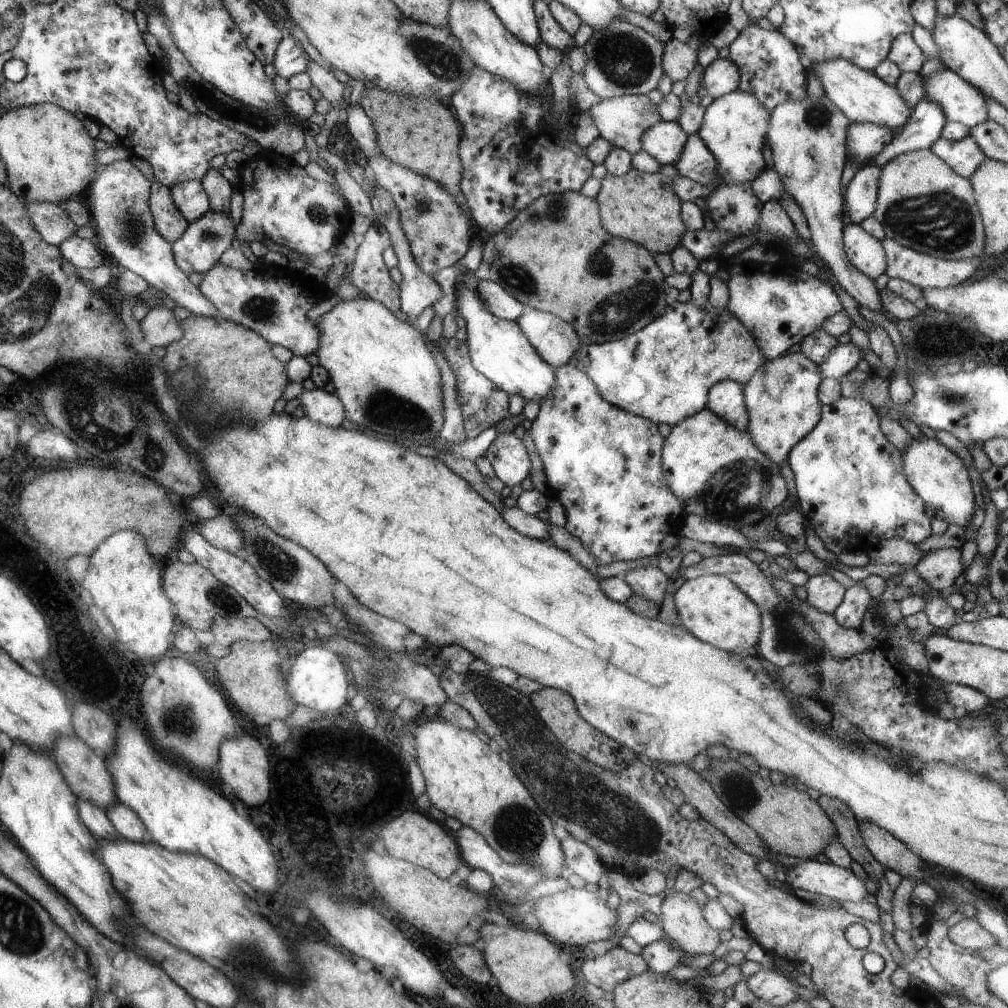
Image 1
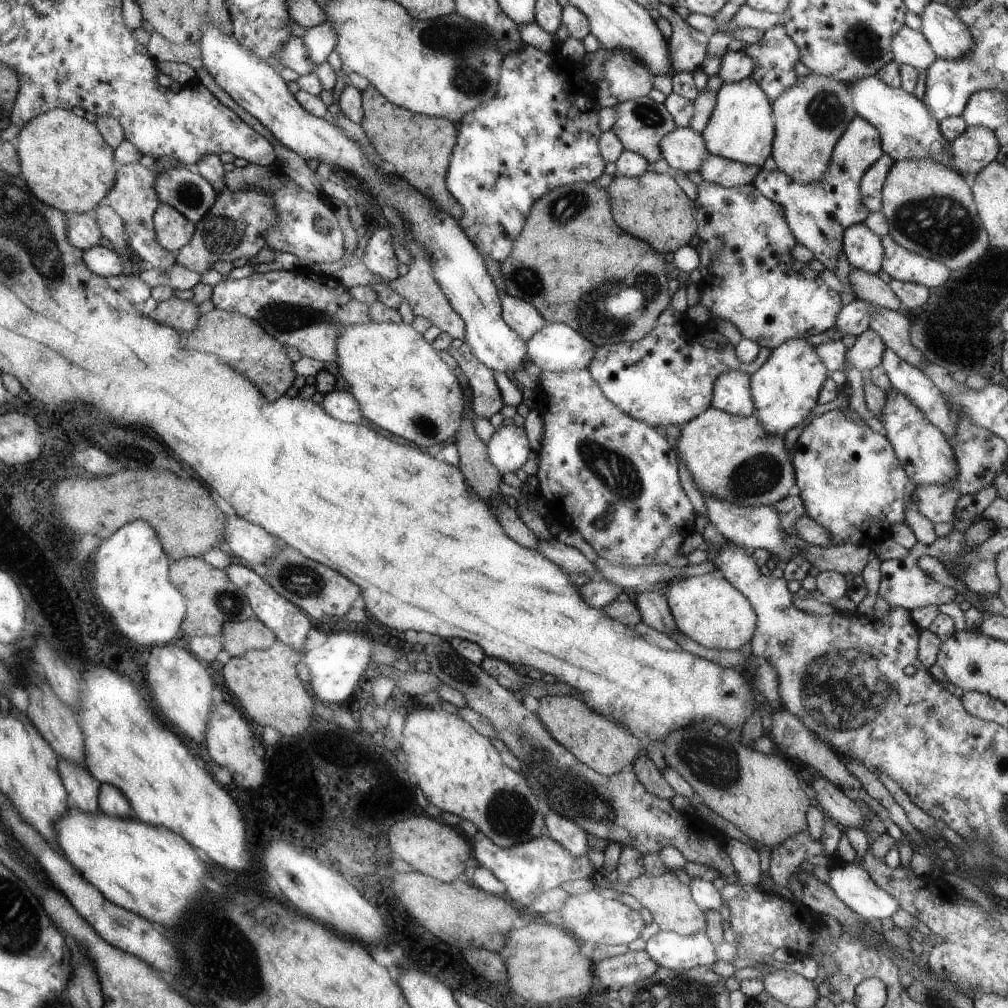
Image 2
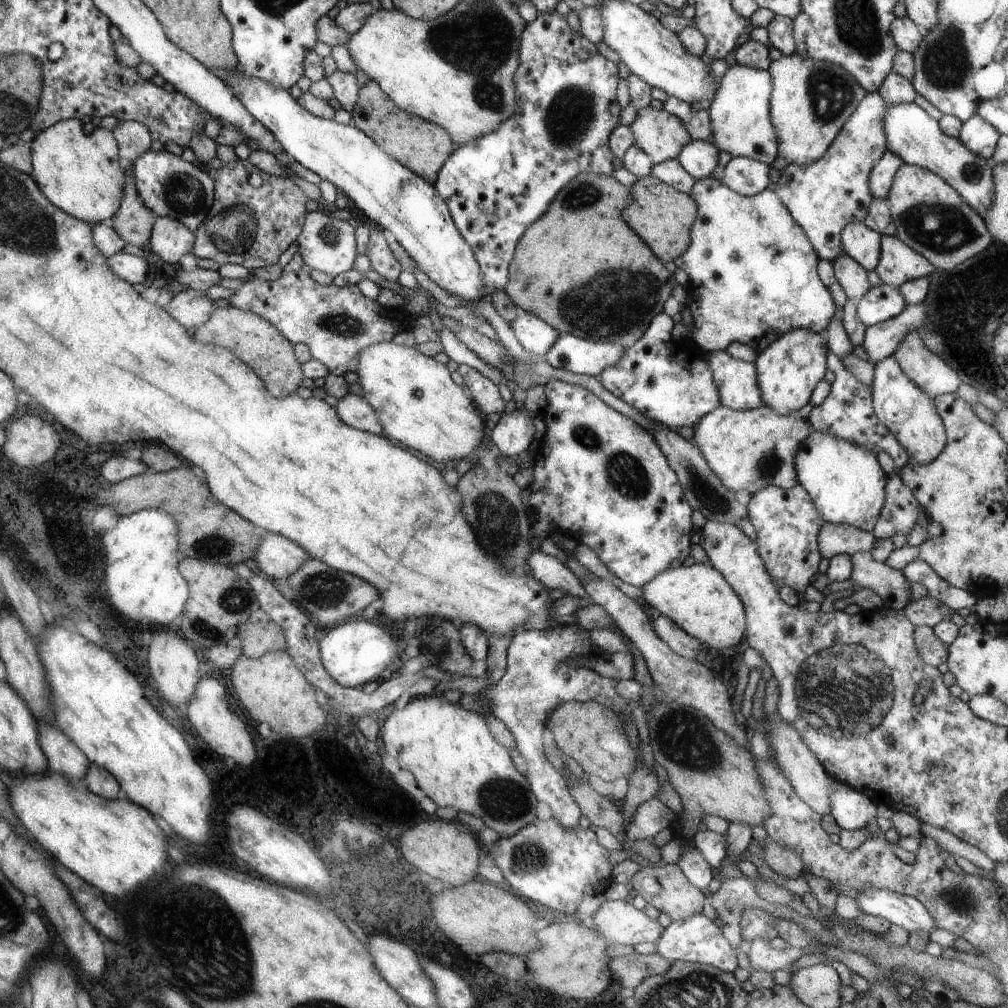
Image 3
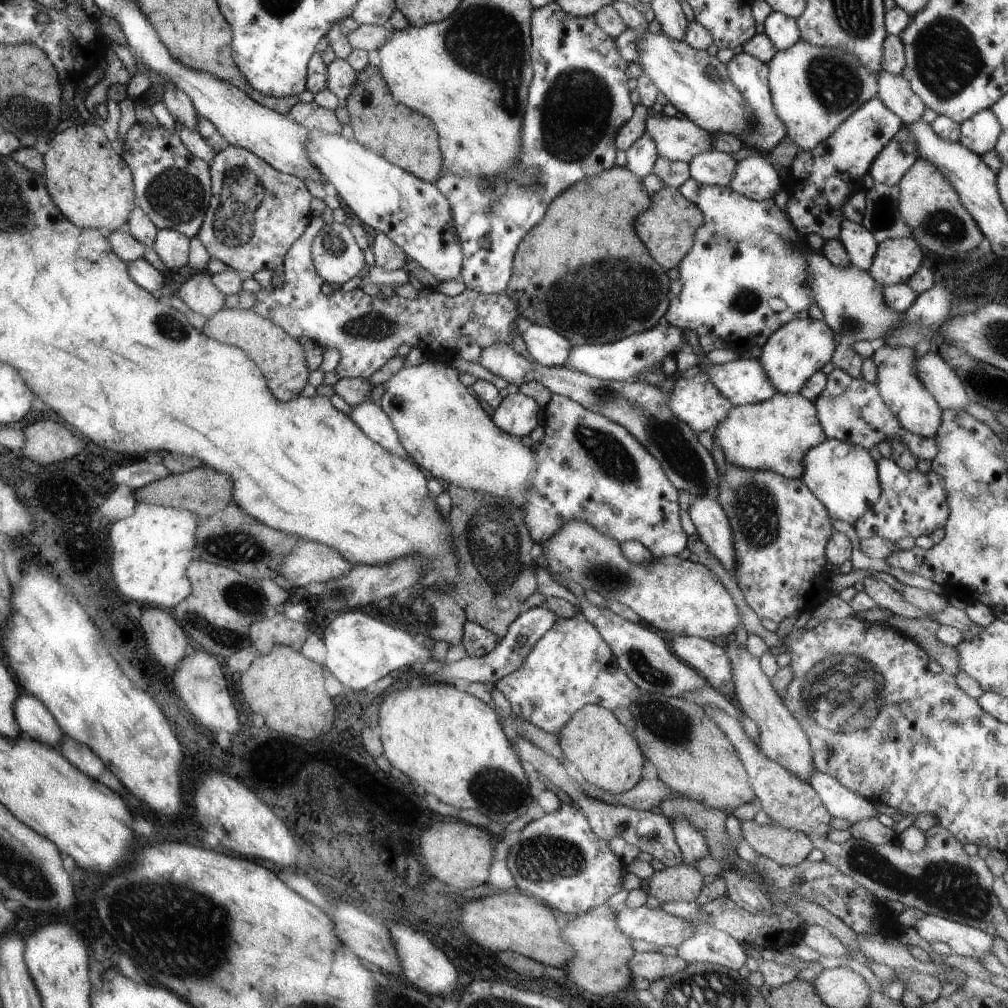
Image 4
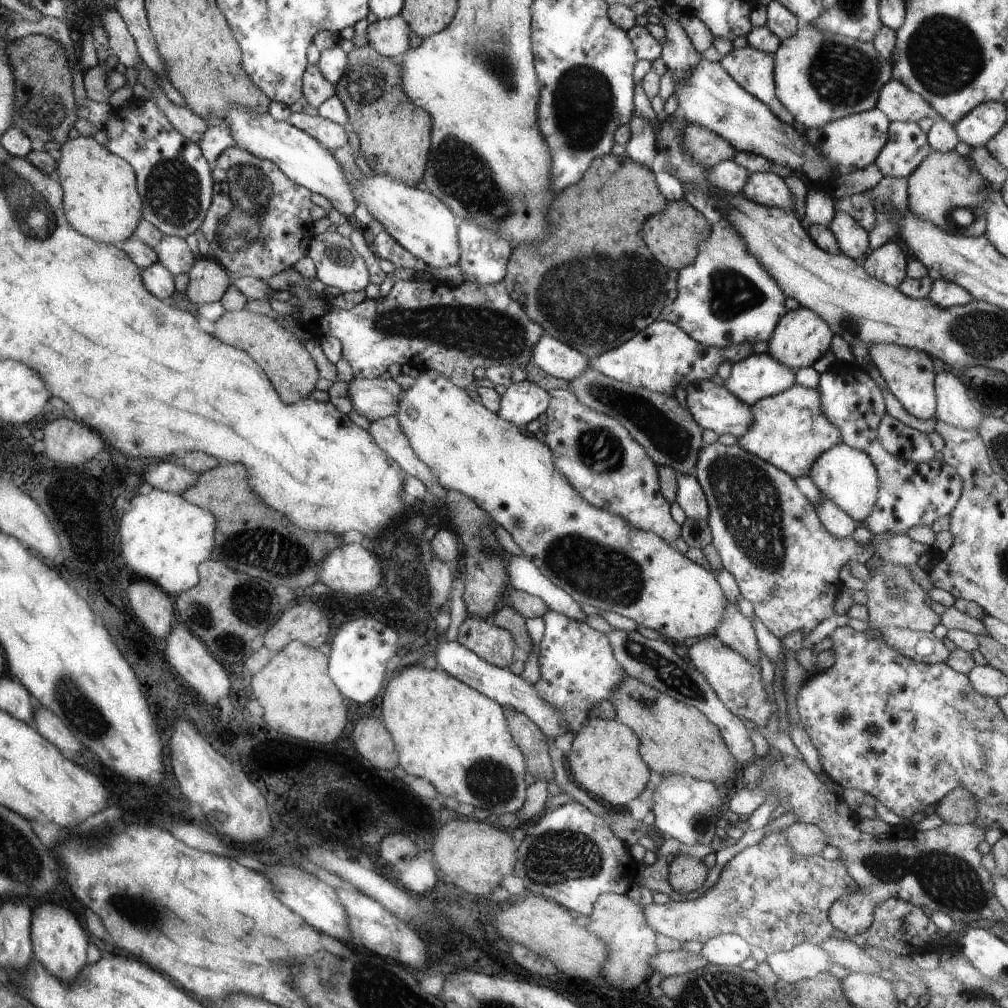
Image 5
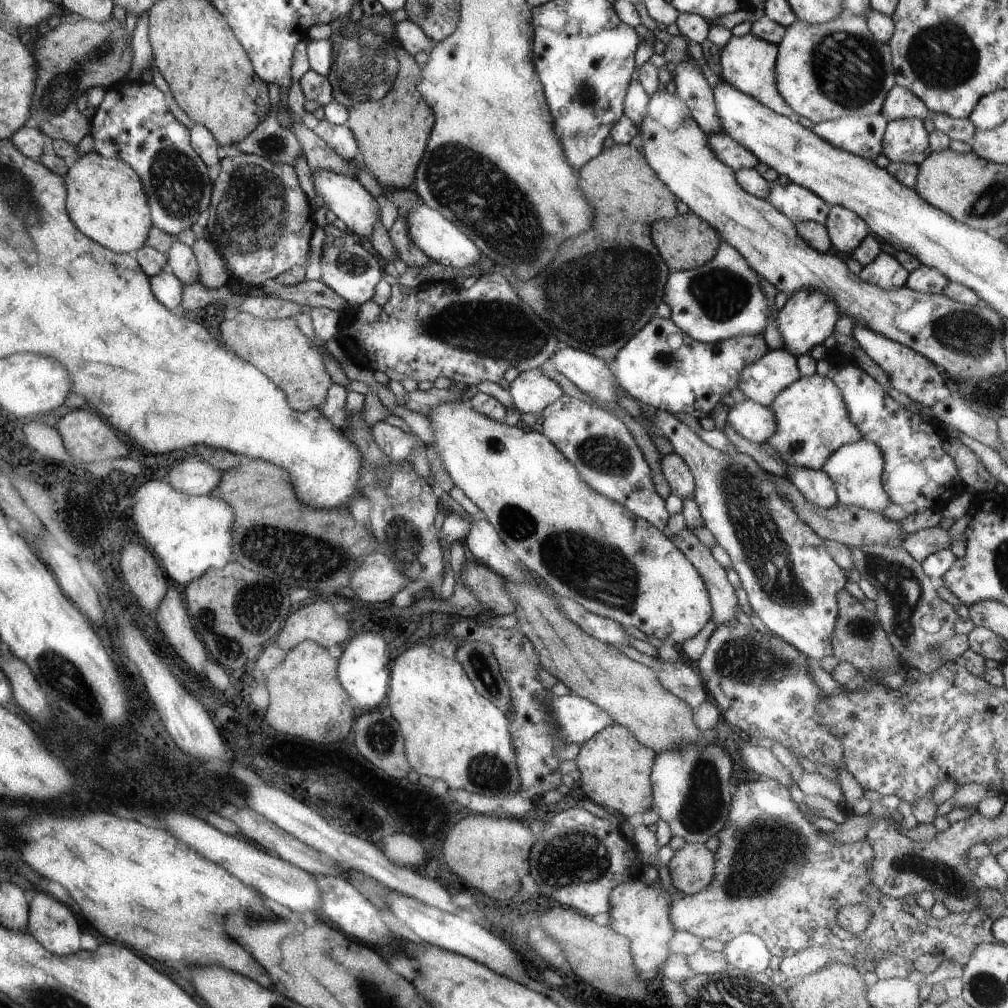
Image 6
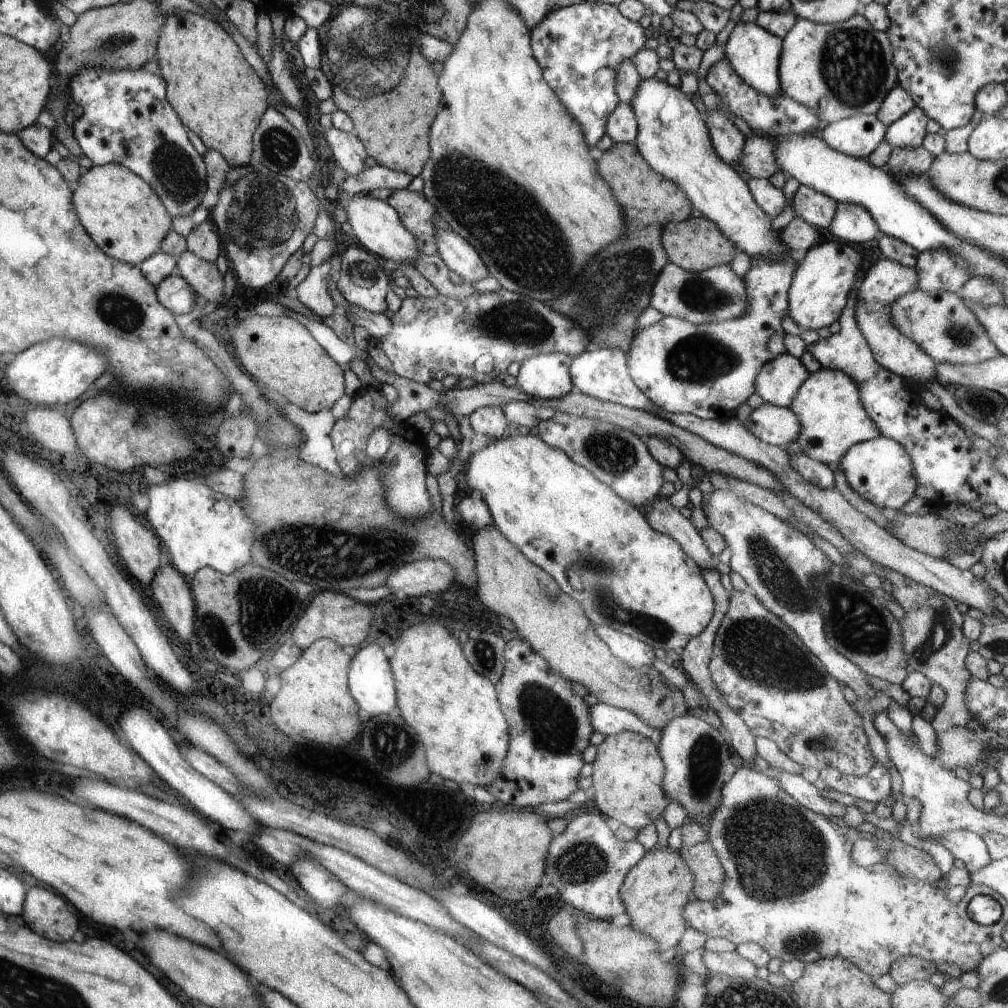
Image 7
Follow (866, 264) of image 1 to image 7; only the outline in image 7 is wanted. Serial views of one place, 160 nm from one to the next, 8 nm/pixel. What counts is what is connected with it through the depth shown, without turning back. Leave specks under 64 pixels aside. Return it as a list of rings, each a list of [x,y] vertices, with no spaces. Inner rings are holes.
[[[837,203],[837,209],[829,226],[833,238],[846,244],[866,244],[868,240],[878,238],[876,219],[856,203]]]

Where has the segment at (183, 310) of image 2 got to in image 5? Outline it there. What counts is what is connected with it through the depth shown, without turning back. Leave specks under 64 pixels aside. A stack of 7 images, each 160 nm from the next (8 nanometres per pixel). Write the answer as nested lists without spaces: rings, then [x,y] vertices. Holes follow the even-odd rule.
[[[196,257],[195,266],[187,272],[189,284],[183,302],[196,302],[198,305],[210,304],[222,298],[231,285],[229,272],[212,258]]]

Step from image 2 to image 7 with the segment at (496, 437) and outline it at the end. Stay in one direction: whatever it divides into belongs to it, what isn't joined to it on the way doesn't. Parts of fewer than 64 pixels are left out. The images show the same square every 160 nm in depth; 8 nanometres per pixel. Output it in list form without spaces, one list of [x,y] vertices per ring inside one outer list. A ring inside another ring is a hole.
[[[564,353],[533,356],[521,363],[516,386],[531,399],[562,398],[572,390],[570,364],[574,359]]]

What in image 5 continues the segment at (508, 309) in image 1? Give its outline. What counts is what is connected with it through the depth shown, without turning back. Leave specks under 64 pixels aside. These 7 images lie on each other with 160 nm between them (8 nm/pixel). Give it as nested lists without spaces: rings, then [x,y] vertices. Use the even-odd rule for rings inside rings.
[[[544,332],[534,345],[532,365],[565,383],[576,380],[589,367],[589,358]]]

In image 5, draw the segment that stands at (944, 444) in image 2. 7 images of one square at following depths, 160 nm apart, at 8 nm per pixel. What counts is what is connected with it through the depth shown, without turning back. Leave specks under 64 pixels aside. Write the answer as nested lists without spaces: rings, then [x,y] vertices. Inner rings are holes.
[[[872,343],[868,350],[872,363],[886,381],[887,389],[901,402],[906,412],[922,420],[934,418],[937,398],[933,358],[925,352],[893,344]]]

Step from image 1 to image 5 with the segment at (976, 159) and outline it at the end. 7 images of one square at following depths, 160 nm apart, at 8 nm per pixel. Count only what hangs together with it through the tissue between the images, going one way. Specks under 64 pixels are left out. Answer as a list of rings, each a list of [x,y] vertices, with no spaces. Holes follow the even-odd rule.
[[[994,101],[975,106],[956,124],[959,140],[970,148],[984,147],[1007,124],[1007,104]]]

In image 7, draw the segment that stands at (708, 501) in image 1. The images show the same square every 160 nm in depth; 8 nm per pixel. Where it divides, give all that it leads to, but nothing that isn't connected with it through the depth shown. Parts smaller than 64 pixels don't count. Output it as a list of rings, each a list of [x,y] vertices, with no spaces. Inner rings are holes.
[[[821,367],[820,370],[809,373],[789,408],[797,414],[802,427],[795,442],[802,447],[805,455],[832,468],[851,446],[881,435],[876,423],[863,407],[856,381],[841,370]]]

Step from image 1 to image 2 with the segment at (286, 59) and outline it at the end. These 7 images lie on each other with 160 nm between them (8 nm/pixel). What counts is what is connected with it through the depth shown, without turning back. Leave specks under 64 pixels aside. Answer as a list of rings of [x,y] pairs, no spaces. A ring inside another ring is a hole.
[[[324,21],[322,24],[309,28],[304,38],[301,38],[308,49],[311,61],[318,66],[323,63],[330,52],[335,49],[339,32],[332,23]]]

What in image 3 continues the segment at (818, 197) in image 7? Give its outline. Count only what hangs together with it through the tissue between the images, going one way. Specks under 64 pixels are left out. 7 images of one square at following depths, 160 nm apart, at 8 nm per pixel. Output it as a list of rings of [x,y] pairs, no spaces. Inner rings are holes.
[[[733,157],[723,172],[721,182],[741,195],[753,197],[770,188],[770,166],[766,163],[748,157]]]

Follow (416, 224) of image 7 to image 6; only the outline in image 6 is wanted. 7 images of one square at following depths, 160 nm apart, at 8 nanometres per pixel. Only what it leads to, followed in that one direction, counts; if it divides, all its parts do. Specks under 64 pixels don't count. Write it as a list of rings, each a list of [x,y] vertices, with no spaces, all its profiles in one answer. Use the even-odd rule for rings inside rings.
[[[398,208],[399,217],[396,218],[390,232],[390,238],[397,250],[397,257],[400,257],[407,266],[424,266],[430,262],[426,253],[416,246],[410,238],[407,216]]]

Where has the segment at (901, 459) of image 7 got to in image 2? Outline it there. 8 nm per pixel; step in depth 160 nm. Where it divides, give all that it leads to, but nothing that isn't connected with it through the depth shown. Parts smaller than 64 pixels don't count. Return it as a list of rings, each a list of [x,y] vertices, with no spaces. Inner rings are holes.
[[[842,409],[830,410],[822,416],[816,417],[808,425],[808,427],[801,433],[797,439],[795,445],[792,448],[791,464],[792,469],[795,472],[796,484],[800,489],[799,495],[804,503],[806,515],[813,518],[818,524],[821,524],[824,528],[827,528],[832,535],[833,544],[843,545],[846,543],[860,543],[874,549],[874,546],[882,540],[891,536],[891,526],[894,523],[905,523],[905,506],[912,501],[913,492],[916,485],[910,480],[909,476],[904,472],[904,469],[900,466],[898,459],[896,458],[894,449],[887,439],[886,435],[879,434],[870,429],[866,425],[865,421],[861,418],[863,423],[856,424],[853,412],[844,412]]]

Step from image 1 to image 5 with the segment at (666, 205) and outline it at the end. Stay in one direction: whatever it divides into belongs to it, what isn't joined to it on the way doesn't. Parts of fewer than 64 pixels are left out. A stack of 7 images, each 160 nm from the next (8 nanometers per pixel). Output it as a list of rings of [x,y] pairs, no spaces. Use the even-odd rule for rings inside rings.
[[[685,199],[668,202],[664,212],[648,217],[643,224],[642,236],[656,260],[668,271],[691,265],[698,256],[698,247],[711,231],[708,219]]]

